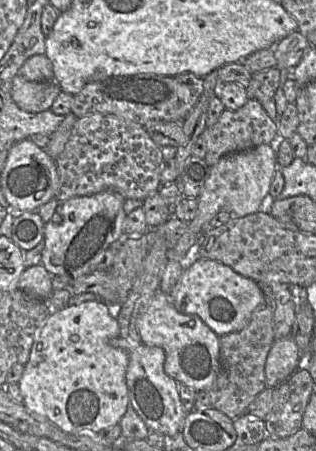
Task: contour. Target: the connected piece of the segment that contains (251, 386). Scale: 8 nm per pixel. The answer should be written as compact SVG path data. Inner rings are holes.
M261 304L241 330L219 337L219 369L207 390L211 405L230 419L235 419L249 406L265 386L265 362L274 342L274 309Z

